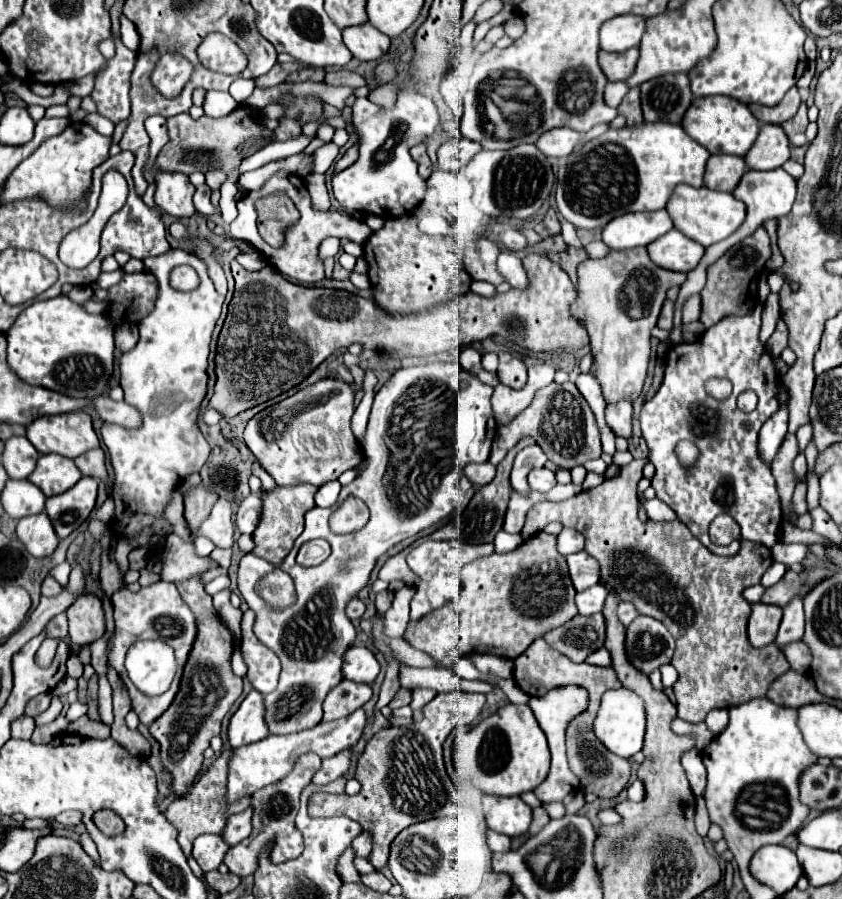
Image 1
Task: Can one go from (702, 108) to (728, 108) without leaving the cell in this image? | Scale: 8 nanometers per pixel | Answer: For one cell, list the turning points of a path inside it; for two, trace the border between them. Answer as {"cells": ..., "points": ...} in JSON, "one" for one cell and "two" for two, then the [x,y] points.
{"cells":"one","points":[[715,111]]}

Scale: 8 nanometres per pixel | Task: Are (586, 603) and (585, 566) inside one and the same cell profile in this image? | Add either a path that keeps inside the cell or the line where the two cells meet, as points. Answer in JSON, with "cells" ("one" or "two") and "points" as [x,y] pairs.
{"cells":"two","points":[[578,592],[583,592],[585,591],[585,589],[593,587],[593,585],[597,585],[597,583],[600,582]]}

